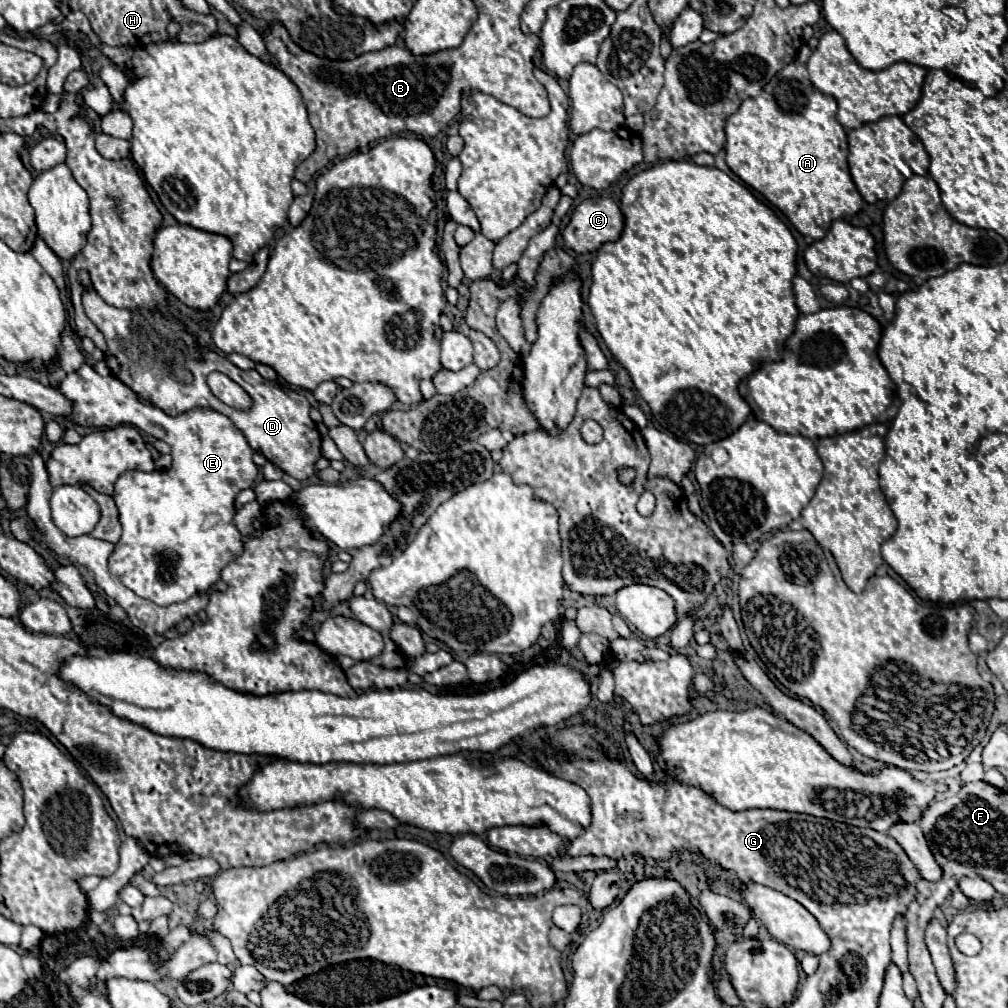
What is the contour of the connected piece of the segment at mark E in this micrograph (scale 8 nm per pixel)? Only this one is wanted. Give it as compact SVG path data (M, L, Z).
M82 364L76 372L66 374L66 378L60 382L60 392L68 398L68 402L72 402L72 412L62 416L66 422L84 428L114 428L130 422L154 438L164 438L172 448L170 468L153 472L130 470L124 472L116 482L114 502L120 512L122 536L108 562L112 574L116 574L122 584L140 598L152 600L160 606L184 602L202 590L210 590L220 580L222 568L240 558L244 550L242 536L234 524L234 498L240 490L252 488L258 476L258 466L252 462L254 450L248 446L246 438L226 416L214 410L196 408L176 418L168 416L160 408L138 400L138 396L116 376L104 378L88 364Z

